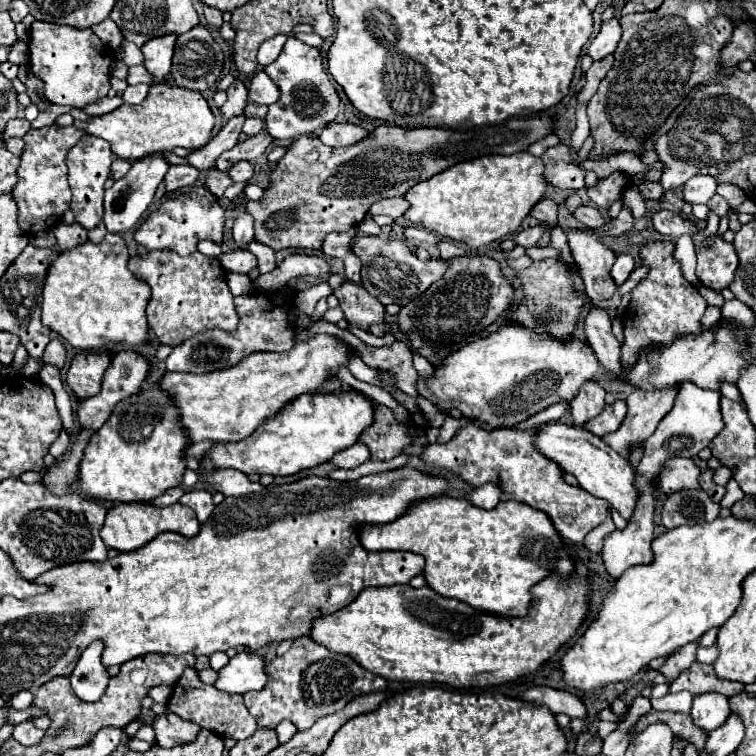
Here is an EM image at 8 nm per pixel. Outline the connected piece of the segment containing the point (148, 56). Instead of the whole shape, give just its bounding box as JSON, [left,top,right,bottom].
[141,34,175,86]

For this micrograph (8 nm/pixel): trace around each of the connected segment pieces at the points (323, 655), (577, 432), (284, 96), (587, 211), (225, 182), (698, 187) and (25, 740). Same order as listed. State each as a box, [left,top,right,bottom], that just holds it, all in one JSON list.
[[245,636,387,730],[533,422,637,520],[265,36,339,140],[573,206,605,230],[207,170,233,198],[685,176,717,204],[13,722,45,746]]

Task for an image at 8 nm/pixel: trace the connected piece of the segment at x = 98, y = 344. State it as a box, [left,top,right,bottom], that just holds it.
[43,234,151,350]

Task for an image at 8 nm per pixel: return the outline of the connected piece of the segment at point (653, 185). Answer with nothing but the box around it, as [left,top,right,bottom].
[639,182,663,200]

